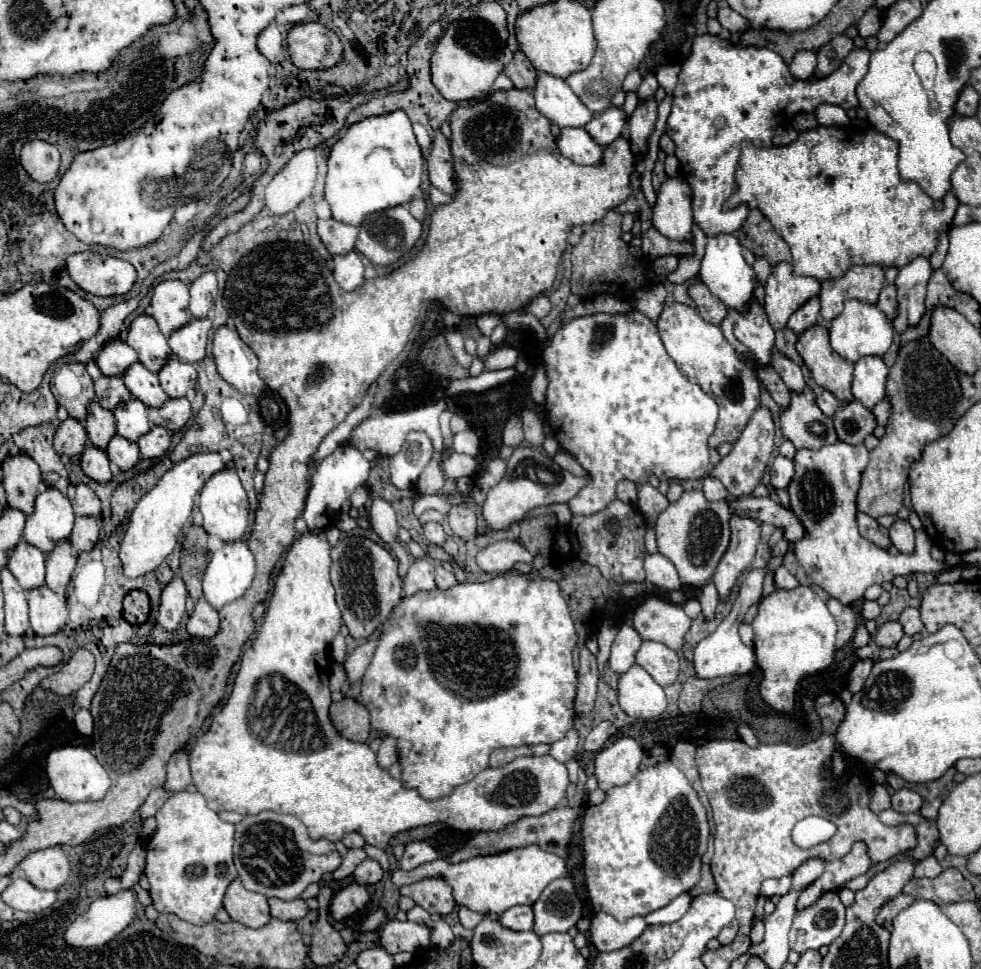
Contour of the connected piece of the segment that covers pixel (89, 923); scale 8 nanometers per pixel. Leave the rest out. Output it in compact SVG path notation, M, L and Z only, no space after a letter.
M120 890L116 894L96 898L90 904L88 912L78 916L70 924L70 928L66 930L66 942L78 948L98 948L108 944L112 938L116 938L124 928L128 928L136 920L136 906L138 906L138 898L134 890Z

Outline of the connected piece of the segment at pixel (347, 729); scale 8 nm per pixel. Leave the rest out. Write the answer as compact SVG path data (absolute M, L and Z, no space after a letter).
M352 698L330 706L330 720L334 728L352 742L366 742L370 738L370 714Z

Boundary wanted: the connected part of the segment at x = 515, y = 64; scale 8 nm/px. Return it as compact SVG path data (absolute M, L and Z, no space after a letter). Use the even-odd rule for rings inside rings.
M518 50L514 54L514 60L504 68L504 72L512 78L514 86L520 90L532 90L536 86L536 70L530 64L530 60Z

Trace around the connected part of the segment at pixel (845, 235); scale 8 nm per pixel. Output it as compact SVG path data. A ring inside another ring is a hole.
M818 126L800 132L798 140L788 146L756 148L754 144L742 144L740 164L736 170L738 188L726 202L726 210L748 204L758 208L784 238L792 252L792 266L796 276L812 276L820 282L840 278L850 266L878 264L882 268L902 268L918 256L930 258L936 250L938 230L950 228L959 202L951 193L943 198L943 208L934 210L932 198L916 182L904 182L898 174L898 142L870 128L854 133L854 129L834 126Z

